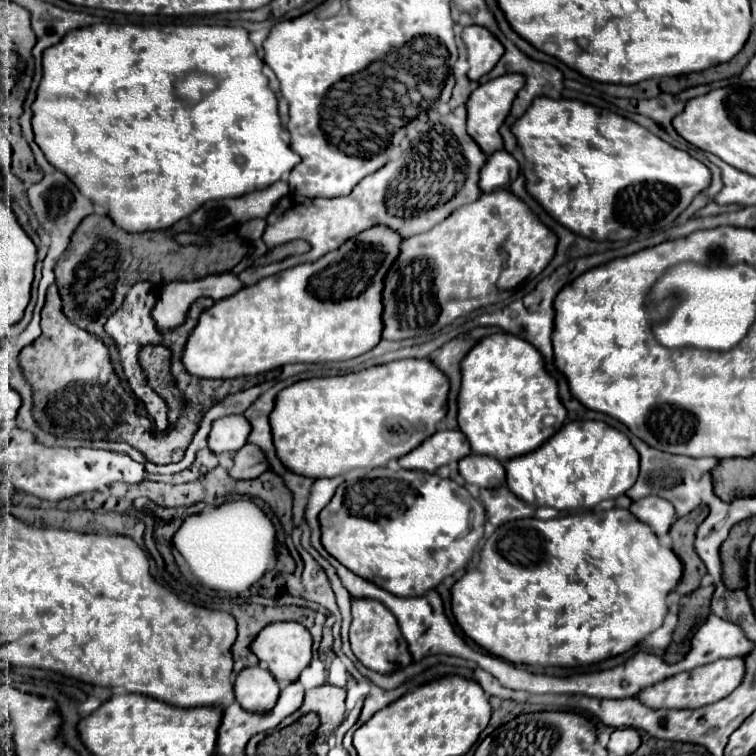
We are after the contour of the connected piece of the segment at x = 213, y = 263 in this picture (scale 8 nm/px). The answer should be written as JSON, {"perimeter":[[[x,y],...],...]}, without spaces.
{"perimeter":[[[88,215],[72,235],[70,247],[64,257],[60,257],[54,273],[56,285],[64,301],[66,317],[80,329],[100,335],[106,319],[120,309],[128,289],[138,281],[152,281],[154,285],[182,279],[202,279],[206,275],[232,271],[244,255],[250,251],[252,243],[244,239],[238,231],[228,231],[220,241],[210,239],[210,247],[180,247],[172,237],[178,231],[184,231],[186,221],[180,221],[162,231],[148,233],[128,233],[118,229],[106,215]]]}

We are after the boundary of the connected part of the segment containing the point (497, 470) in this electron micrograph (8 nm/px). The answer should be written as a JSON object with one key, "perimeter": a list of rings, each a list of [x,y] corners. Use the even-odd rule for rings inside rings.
{"perimeter":[[[468,455],[458,463],[460,475],[478,487],[500,487],[506,483],[506,471],[500,461],[486,455]]]}

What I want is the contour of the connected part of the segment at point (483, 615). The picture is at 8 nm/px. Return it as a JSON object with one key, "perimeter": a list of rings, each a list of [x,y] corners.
{"perimeter":[[[612,507],[608,511],[594,511],[594,513],[576,513],[576,515],[566,515],[558,517],[552,521],[542,521],[542,519],[518,519],[510,521],[494,531],[492,537],[486,539],[480,563],[476,571],[468,571],[462,579],[456,581],[452,587],[452,613],[456,617],[456,623],[462,627],[462,631],[474,639],[480,647],[484,647],[488,653],[512,661],[512,663],[524,663],[524,665],[540,665],[540,667],[576,667],[576,665],[592,665],[606,661],[610,657],[622,655],[630,649],[634,649],[638,643],[644,641],[652,631],[656,631],[666,613],[668,613],[668,603],[666,597],[670,591],[676,589],[676,585],[682,579],[682,565],[676,553],[670,547],[660,545],[656,533],[642,521],[638,521],[628,509]]]}

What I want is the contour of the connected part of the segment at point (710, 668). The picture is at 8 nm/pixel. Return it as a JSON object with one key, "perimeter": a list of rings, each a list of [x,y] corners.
{"perimeter":[[[744,657],[718,659],[704,667],[696,667],[692,671],[678,673],[676,677],[668,677],[666,681],[652,685],[650,689],[644,689],[638,695],[638,699],[652,709],[696,709],[696,707],[704,707],[728,697],[742,683],[744,673],[746,673]]]}

